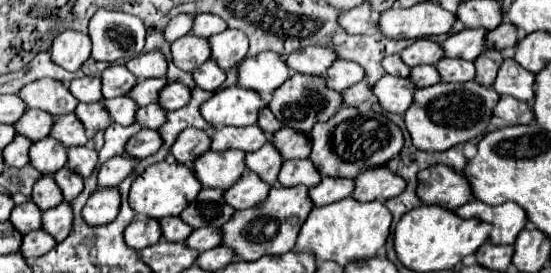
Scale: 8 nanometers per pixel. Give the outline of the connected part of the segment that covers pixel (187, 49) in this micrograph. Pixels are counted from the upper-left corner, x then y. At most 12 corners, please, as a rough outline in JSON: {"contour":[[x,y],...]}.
{"contour":[[206,38],[172,42],[172,62],[186,72],[210,58]]}

